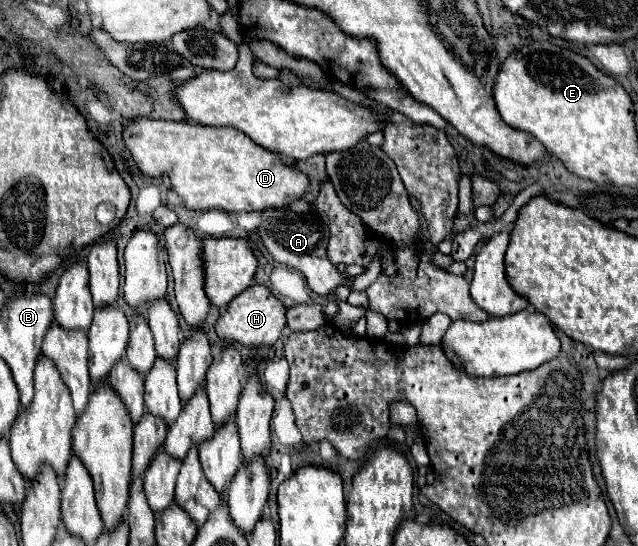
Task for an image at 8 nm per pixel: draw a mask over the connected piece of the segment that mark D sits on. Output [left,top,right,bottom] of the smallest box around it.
[125,118,311,212]

